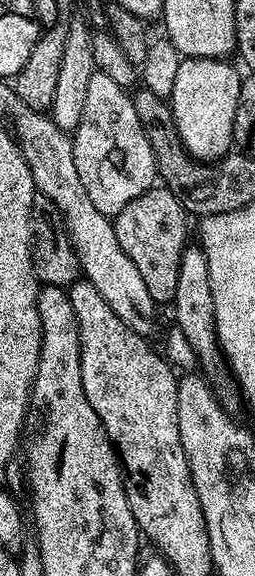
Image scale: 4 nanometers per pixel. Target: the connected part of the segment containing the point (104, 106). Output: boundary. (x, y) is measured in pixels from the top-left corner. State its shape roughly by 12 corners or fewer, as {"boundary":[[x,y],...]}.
{"boundary":[[98,72],[71,137],[110,216],[158,181],[130,91]]}

